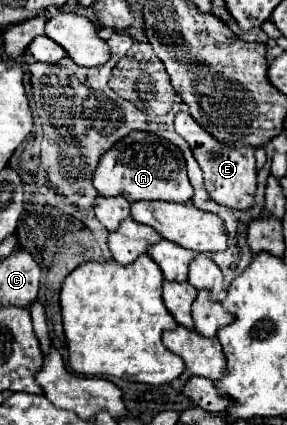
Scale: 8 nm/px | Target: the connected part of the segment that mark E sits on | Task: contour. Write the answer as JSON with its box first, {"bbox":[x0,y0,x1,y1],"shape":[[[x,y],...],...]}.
{"bbox":[174,105,256,209],"shape":[[[182,105],[180,113],[174,119],[176,131],[188,141],[200,169],[204,171],[204,185],[210,193],[210,197],[226,207],[232,209],[248,209],[254,205],[254,193],[256,193],[256,161],[254,161],[254,149],[252,147],[230,147],[224,143],[218,143],[202,125],[194,121],[194,117],[188,113],[188,107]]]}

